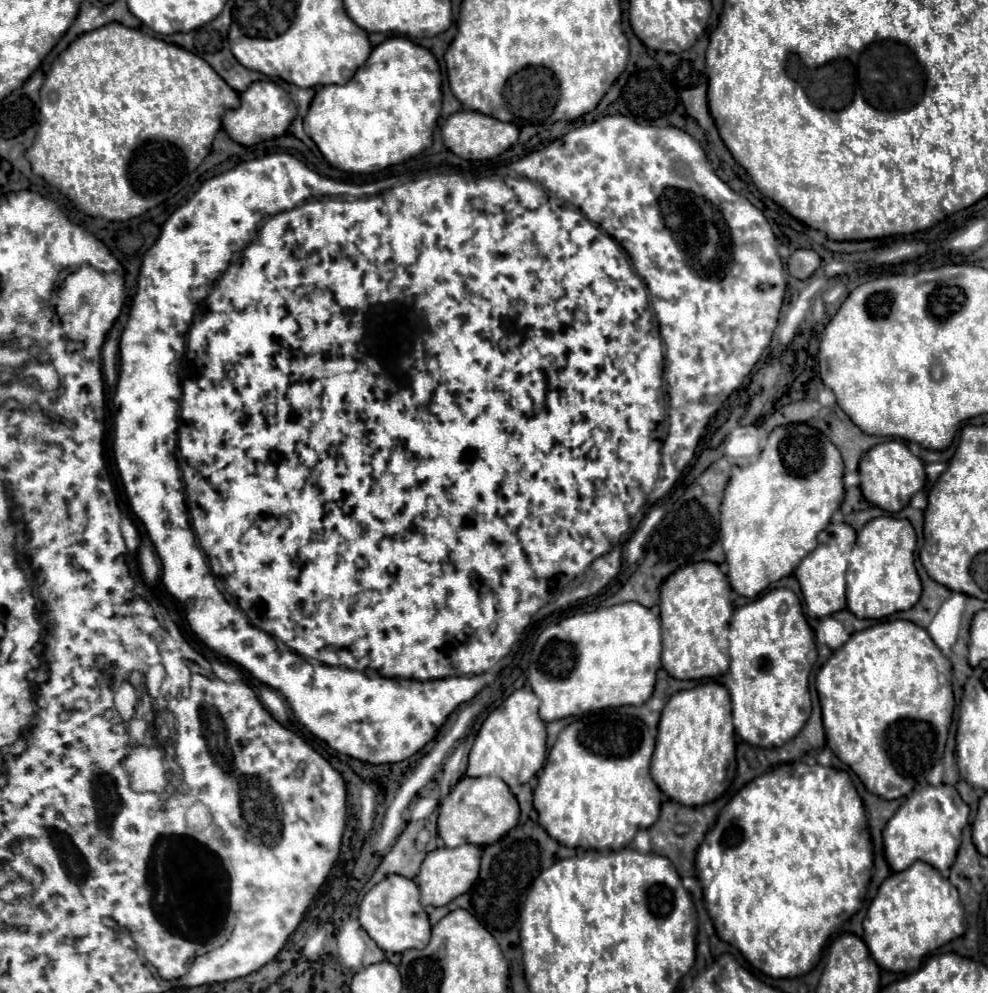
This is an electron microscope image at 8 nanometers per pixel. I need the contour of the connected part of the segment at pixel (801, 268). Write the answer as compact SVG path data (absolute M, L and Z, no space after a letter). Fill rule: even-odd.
M795 250L791 254L791 258L787 260L787 268L789 274L799 278L799 280L807 280L817 268L819 268L819 254L813 250Z

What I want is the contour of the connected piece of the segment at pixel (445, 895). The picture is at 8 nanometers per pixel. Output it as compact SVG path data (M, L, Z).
M463 844L457 848L437 848L429 852L425 862L421 864L421 872L413 878L421 890L421 904L445 906L453 898L465 894L479 876L479 858L481 858L481 848L473 844Z

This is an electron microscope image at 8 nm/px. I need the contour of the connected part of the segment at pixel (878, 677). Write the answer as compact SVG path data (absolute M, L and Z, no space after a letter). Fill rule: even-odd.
M879 622L851 634L849 642L833 652L815 678L829 748L861 778L871 794L877 794L883 800L897 800L909 794L943 758L955 706L951 680L951 662L933 644L927 630L913 622Z

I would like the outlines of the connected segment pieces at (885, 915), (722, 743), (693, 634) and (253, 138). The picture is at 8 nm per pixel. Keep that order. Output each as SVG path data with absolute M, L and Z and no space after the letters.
M915 862L903 872L891 874L879 886L863 920L863 940L879 968L891 972L915 972L927 954L953 938L963 936L963 906L951 898L951 882L927 862Z
M707 682L669 698L659 720L651 776L669 800L685 806L713 802L731 786L735 776L735 732L725 686Z
M697 562L679 568L663 582L661 598L661 662L669 676L677 680L699 680L725 674L729 670L725 628L731 620L733 604L731 586L719 566L713 562Z
M253 82L243 94L241 94L241 106L235 110L227 110L223 116L223 128L229 134L231 140L243 146L253 146L277 136L283 136L289 128L289 124L295 120L297 112L289 98L289 94L275 82Z

